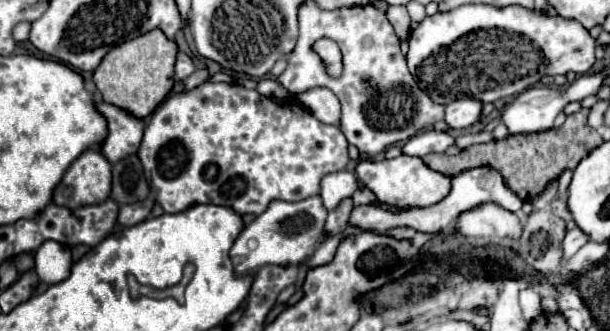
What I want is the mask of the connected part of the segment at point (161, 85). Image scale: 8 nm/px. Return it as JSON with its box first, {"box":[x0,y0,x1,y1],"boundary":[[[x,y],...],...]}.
{"box":[92,29,178,119],"boundary":[[[152,29],[152,33],[144,33],[140,37],[134,37],[132,41],[124,41],[124,45],[114,47],[98,65],[92,79],[106,103],[122,107],[132,115],[144,119],[172,91],[176,53],[178,53],[176,41],[164,37],[160,29]]]}

